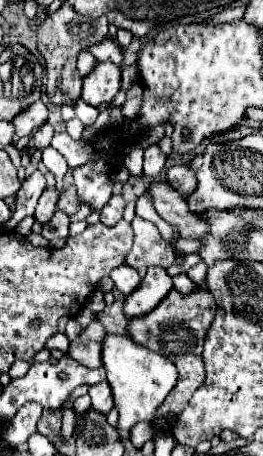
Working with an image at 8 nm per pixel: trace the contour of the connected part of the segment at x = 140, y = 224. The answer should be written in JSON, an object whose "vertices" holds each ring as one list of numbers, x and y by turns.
{"vertices":[[134,217,134,247,126,255,126,265,134,267,140,277,146,275,146,269,156,265,168,269,174,263,174,249,160,237,158,229,140,217]]}

